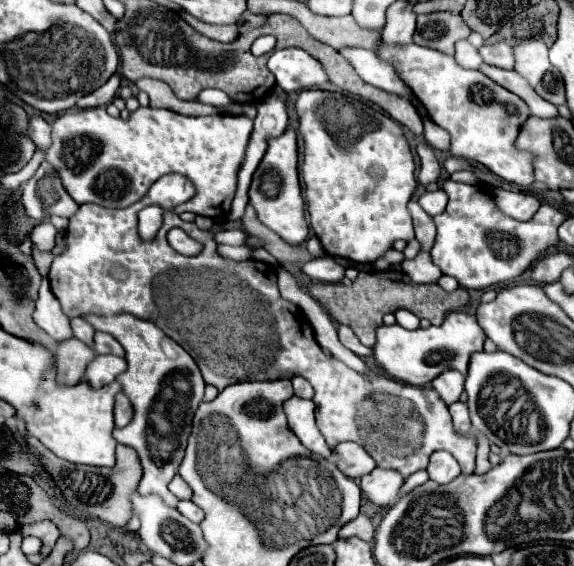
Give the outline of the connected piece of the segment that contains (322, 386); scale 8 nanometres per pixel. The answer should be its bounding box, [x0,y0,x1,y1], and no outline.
[48,174,476,478]

